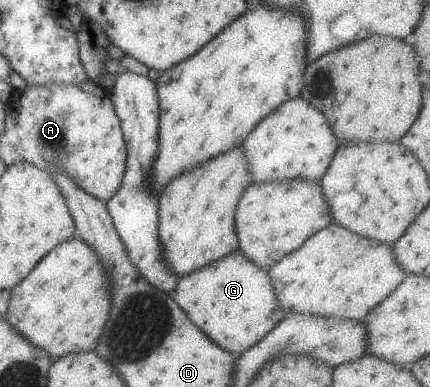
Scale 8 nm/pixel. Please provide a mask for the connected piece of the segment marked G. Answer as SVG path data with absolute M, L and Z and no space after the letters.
M238 248L182 275L171 295L196 328L235 356L266 336L286 316L277 303L267 271L250 262Z

